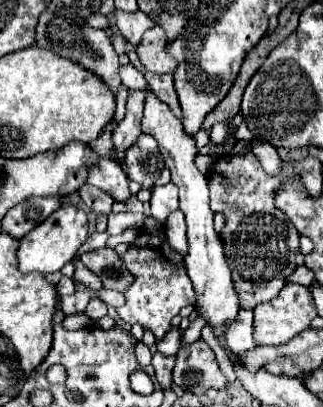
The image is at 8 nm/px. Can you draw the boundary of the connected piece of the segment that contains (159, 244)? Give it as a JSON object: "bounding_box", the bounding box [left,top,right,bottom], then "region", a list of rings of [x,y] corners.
{"bounding_box":[117,228,196,338],"region":[[[143,228],[135,242],[129,246],[125,254],[121,254],[125,270],[133,274],[133,284],[123,292],[125,304],[117,308],[117,316],[125,326],[141,324],[143,328],[153,330],[157,338],[167,334],[169,322],[173,316],[179,314],[183,306],[195,305],[196,296],[193,284],[187,278],[183,268],[183,256],[167,242],[167,234],[163,228],[147,230]]]}

